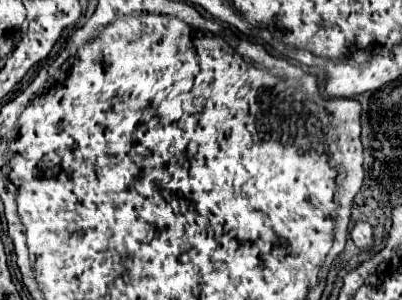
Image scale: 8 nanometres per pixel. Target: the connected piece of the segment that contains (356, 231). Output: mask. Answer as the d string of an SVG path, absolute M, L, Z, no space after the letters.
M355 223L351 229L351 239L359 249L365 249L373 243L373 227L369 223Z

